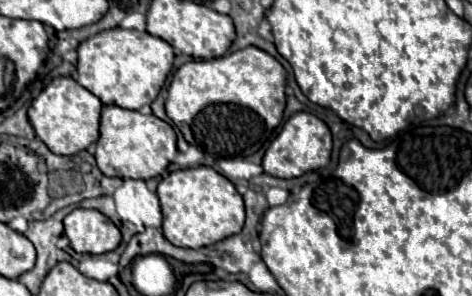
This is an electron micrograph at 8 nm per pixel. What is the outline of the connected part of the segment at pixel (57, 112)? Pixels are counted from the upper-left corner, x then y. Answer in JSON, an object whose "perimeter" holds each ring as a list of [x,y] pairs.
{"perimeter":[[[73,77],[53,79],[29,107],[29,121],[37,137],[57,155],[75,155],[99,139],[99,117],[103,103]]]}

